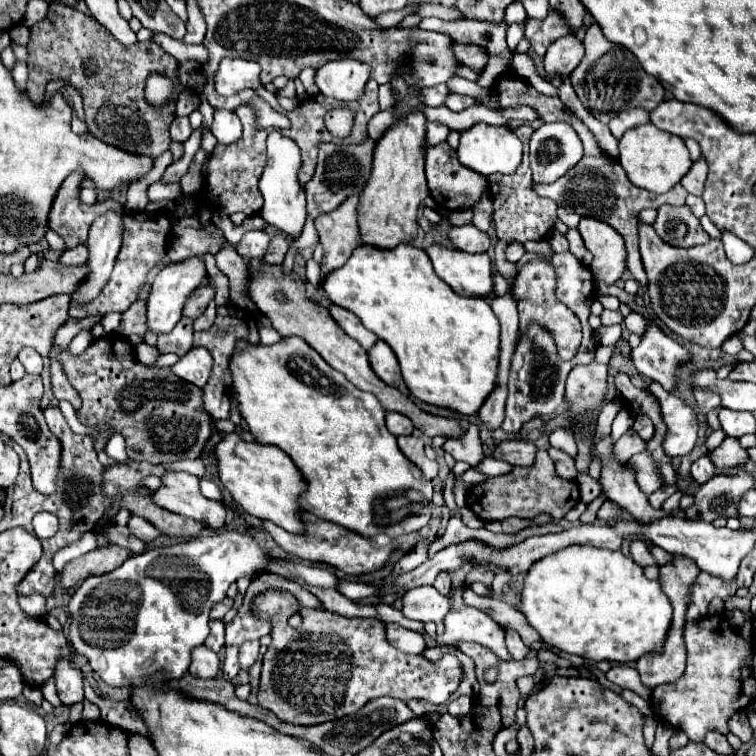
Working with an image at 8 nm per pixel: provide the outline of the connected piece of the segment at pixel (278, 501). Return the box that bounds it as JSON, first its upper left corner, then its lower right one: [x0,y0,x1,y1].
[216,433,306,533]

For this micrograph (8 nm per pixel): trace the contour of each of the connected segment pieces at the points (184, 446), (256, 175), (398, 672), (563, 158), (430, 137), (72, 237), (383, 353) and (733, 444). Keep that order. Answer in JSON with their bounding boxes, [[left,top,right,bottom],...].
[[58,333,212,465],[206,105,270,215],[254,593,464,725],[530,123,582,183],[424,123,450,147],[50,171,120,249],[368,341,408,395],[706,437,748,473]]

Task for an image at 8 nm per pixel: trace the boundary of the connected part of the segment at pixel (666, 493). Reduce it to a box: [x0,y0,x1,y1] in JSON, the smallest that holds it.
[650,485,678,509]

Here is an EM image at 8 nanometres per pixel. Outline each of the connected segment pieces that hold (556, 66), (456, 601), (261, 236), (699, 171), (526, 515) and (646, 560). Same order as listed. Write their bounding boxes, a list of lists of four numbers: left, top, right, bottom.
[[544,35,584,75],[424,581,512,661],[236,231,270,259],[680,157,708,195],[468,451,580,521],[630,539,656,567]]

